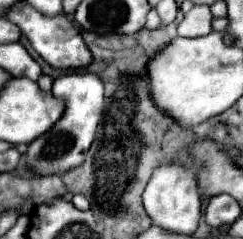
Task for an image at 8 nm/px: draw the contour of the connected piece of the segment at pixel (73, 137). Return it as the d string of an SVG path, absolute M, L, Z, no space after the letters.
M67 72L55 78L53 82L53 96L65 100L65 114L63 118L43 136L29 144L25 154L25 162L31 162L31 168L37 176L49 176L57 172L67 172L77 168L85 162L87 150L95 138L97 124L103 116L105 96L103 96L103 82L93 72Z

